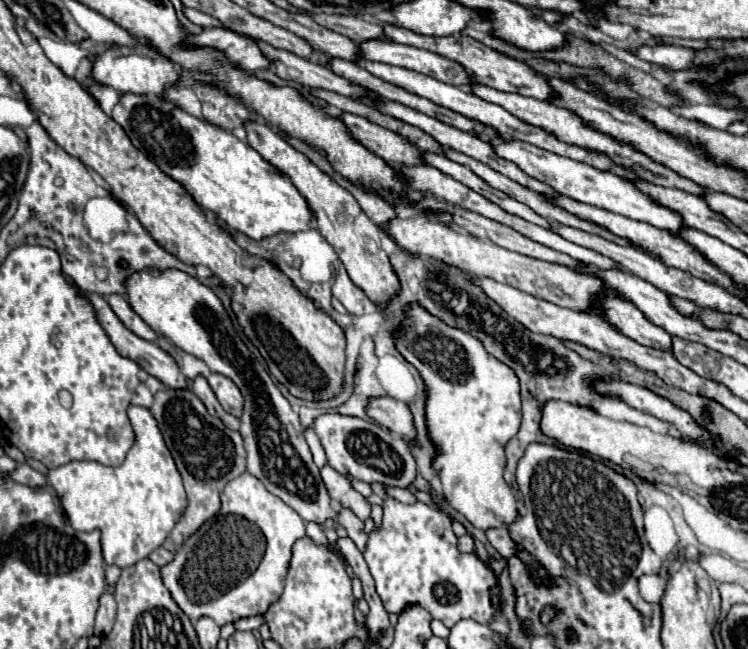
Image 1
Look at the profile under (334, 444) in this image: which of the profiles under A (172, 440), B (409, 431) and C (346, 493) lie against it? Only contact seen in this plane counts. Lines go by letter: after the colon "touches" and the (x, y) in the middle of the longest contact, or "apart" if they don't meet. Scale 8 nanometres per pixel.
A: apart
B: touches (393, 433)
C: touches (336, 470)

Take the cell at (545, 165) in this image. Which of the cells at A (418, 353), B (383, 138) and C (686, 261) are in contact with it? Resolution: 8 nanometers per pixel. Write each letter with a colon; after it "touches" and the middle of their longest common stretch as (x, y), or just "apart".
A: apart
B: apart
C: touches (615, 212)

